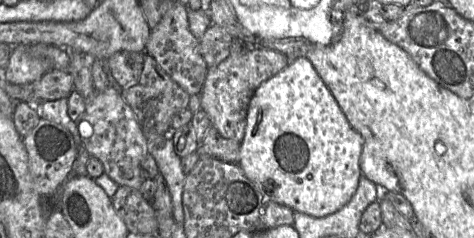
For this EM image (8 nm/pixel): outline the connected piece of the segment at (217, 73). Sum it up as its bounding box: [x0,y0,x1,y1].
[200,41,291,143]

